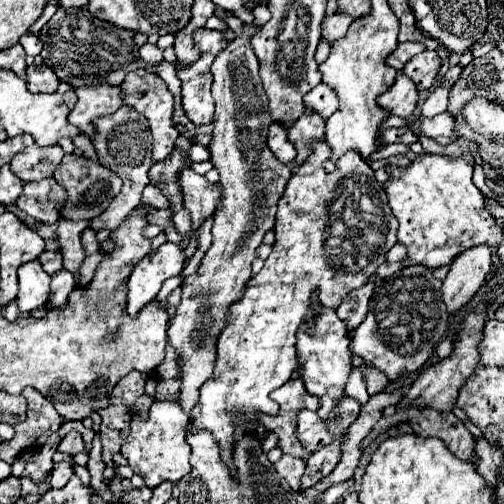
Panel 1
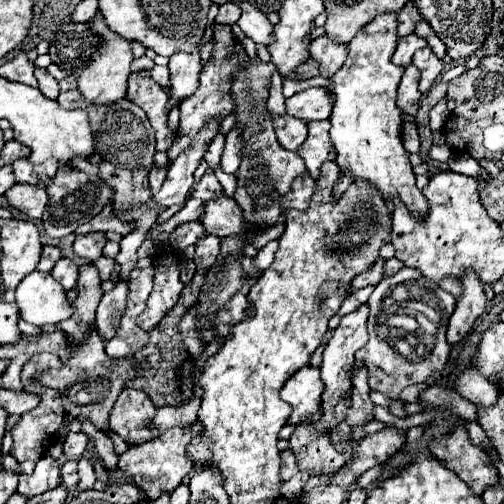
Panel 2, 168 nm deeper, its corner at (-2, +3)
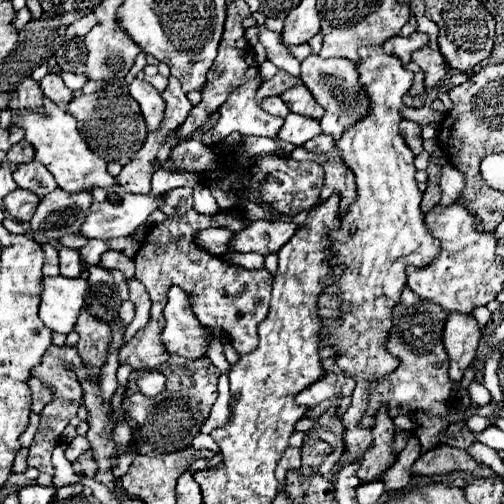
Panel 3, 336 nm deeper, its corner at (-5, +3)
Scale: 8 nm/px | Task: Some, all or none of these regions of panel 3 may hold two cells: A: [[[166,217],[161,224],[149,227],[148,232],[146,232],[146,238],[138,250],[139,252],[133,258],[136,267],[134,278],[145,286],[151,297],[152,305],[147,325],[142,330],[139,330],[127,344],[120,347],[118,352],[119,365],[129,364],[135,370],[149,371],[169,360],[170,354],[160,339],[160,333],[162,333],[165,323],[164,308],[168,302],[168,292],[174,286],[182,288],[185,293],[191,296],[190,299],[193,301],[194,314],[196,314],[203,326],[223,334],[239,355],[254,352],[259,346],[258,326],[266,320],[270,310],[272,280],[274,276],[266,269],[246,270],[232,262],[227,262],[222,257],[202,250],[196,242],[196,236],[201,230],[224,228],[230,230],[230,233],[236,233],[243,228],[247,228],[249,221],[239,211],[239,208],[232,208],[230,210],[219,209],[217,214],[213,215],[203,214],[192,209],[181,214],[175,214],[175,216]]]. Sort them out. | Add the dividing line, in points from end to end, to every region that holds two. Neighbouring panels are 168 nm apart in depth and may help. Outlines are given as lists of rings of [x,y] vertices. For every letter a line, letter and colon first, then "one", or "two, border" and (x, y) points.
A: one

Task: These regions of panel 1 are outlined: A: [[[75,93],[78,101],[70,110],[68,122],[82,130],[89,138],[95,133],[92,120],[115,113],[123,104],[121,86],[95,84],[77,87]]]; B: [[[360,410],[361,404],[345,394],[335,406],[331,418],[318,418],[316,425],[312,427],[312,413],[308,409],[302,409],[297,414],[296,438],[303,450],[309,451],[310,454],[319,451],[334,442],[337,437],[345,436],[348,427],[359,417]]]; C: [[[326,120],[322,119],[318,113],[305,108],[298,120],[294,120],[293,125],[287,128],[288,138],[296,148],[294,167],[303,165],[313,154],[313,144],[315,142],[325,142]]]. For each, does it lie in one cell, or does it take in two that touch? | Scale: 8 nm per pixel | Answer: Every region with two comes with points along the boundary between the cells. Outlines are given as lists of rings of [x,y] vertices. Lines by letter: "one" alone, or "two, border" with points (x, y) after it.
A: one
B: one
C: one

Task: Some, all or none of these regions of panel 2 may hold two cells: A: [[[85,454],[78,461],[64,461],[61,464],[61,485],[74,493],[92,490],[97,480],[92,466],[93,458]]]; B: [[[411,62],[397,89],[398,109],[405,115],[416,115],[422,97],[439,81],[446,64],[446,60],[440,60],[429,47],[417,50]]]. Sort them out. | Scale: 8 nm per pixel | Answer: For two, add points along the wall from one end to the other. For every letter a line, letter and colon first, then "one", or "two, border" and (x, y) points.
A: two, border (77, 461), (76, 472), (78, 479), (73, 490)
B: two, border (411, 64), (419, 72), (418, 89), (423, 95)

